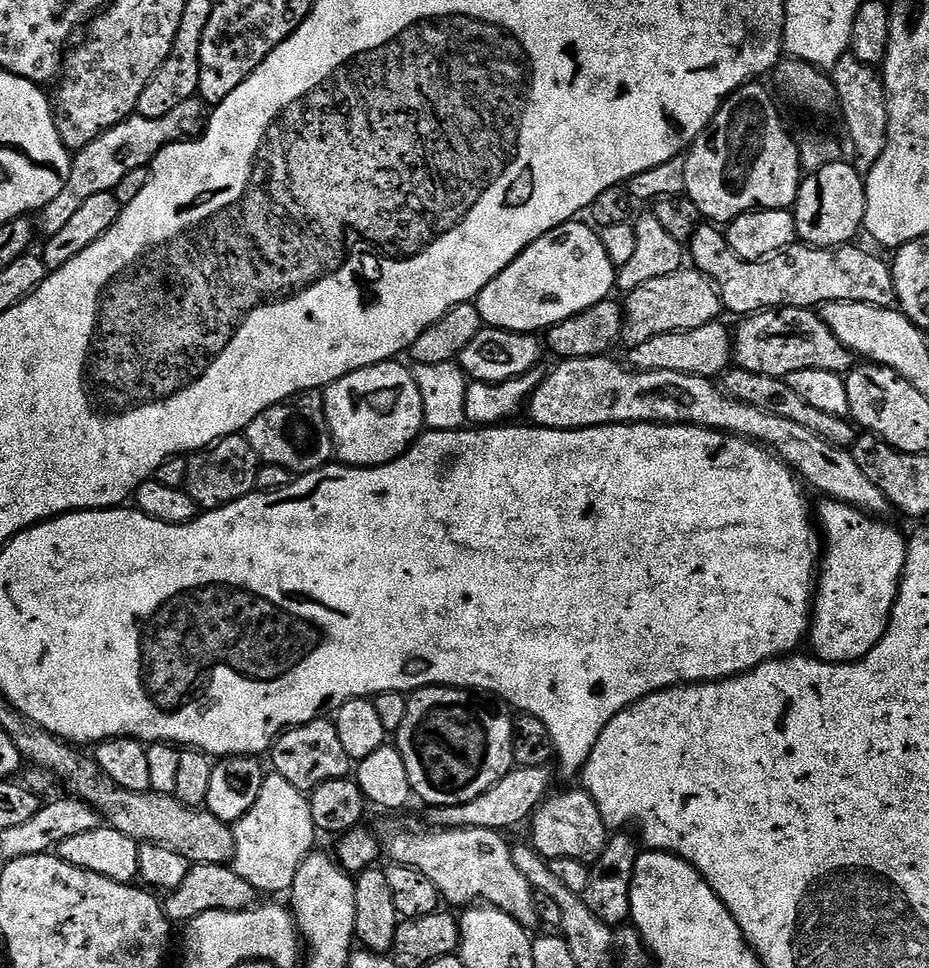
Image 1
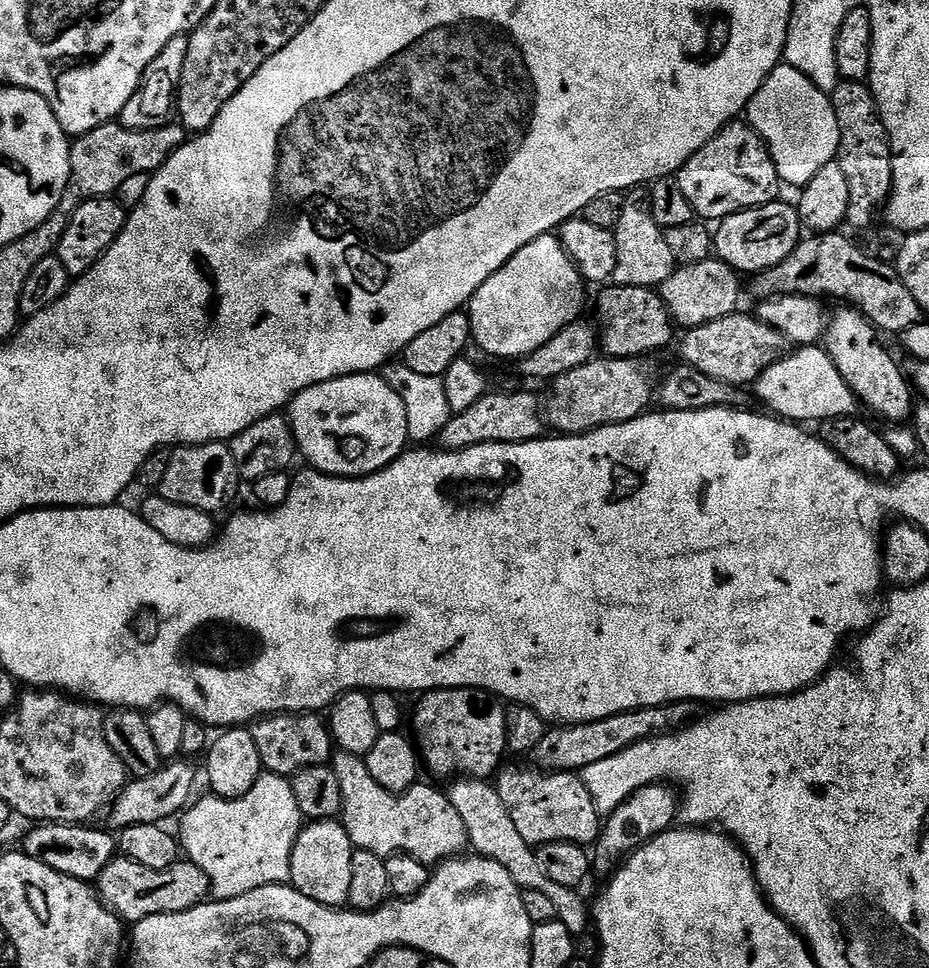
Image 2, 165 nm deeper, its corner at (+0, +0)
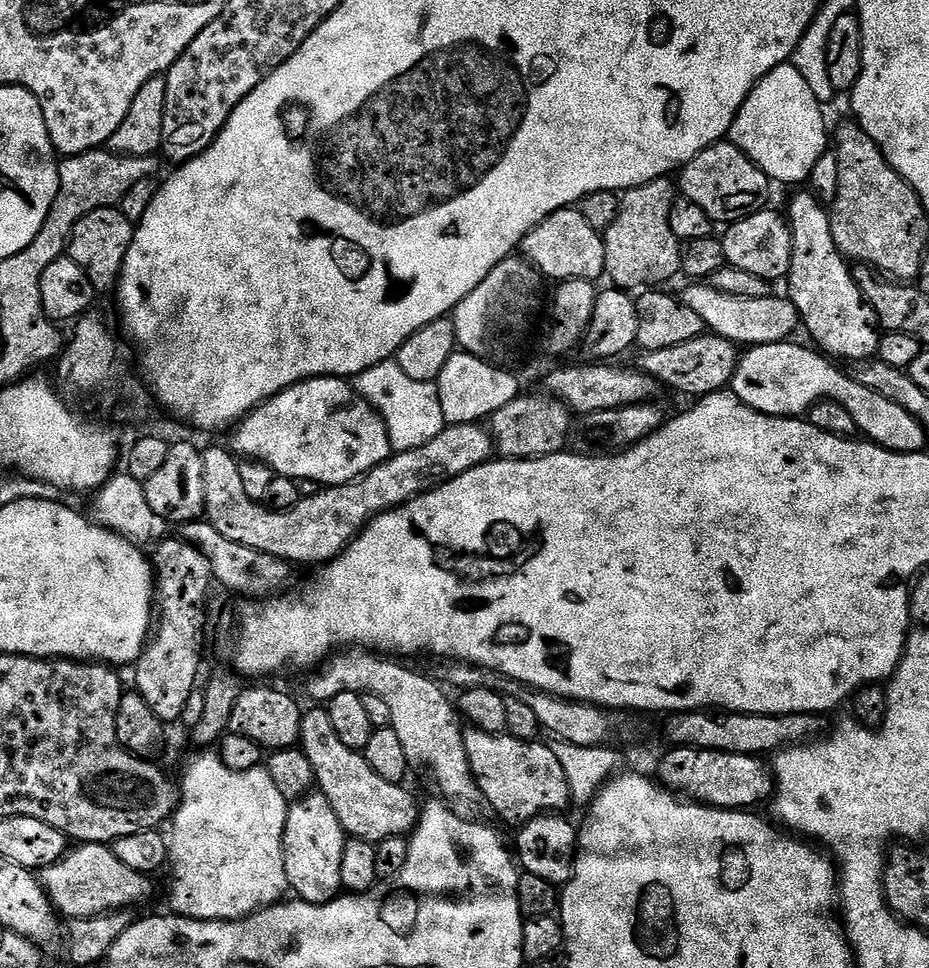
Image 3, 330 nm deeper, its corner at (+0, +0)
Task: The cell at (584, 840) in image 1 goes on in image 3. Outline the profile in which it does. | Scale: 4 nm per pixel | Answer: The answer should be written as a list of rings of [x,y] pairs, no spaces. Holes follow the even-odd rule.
[[[475,726],[465,729],[464,742],[472,776],[484,796],[485,805],[493,808],[506,823],[519,826],[536,816],[563,813],[564,807],[572,804],[566,772],[551,743],[522,741],[509,734],[493,734]]]

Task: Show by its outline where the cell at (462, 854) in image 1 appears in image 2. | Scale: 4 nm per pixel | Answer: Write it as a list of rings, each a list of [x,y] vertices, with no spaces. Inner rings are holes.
[[[337,751],[330,761],[330,767],[338,774],[338,782],[342,782],[342,823],[353,849],[370,850],[370,854],[385,858],[403,854],[418,858],[418,862],[423,864],[439,866],[446,860],[459,857],[469,847],[466,826],[462,826],[462,817],[457,812],[445,810],[441,816],[436,812],[424,813],[424,808],[449,807],[448,797],[443,791],[439,792],[438,789],[424,784],[425,782],[418,782],[410,790],[399,794],[382,790],[382,786],[378,786],[378,782],[370,778],[363,759],[349,752]]]

